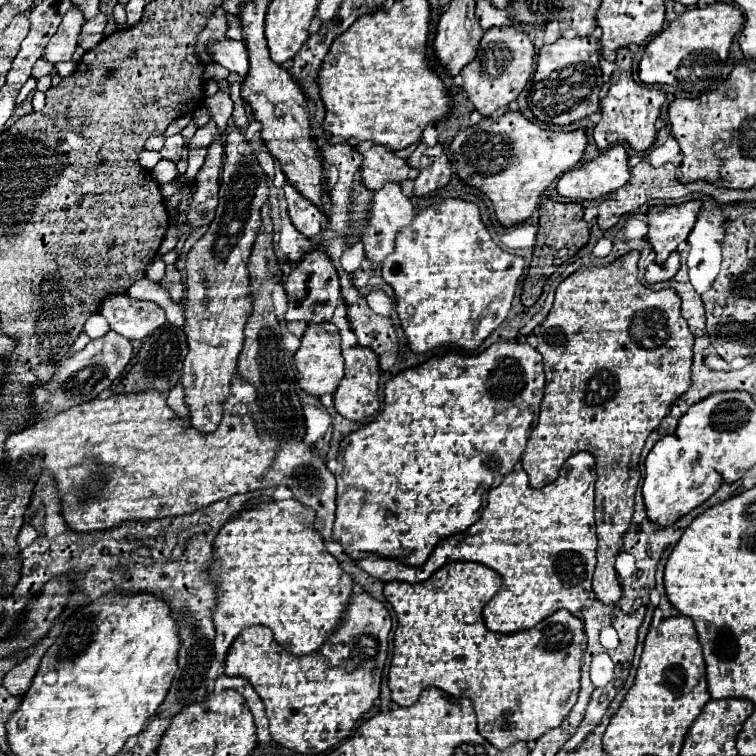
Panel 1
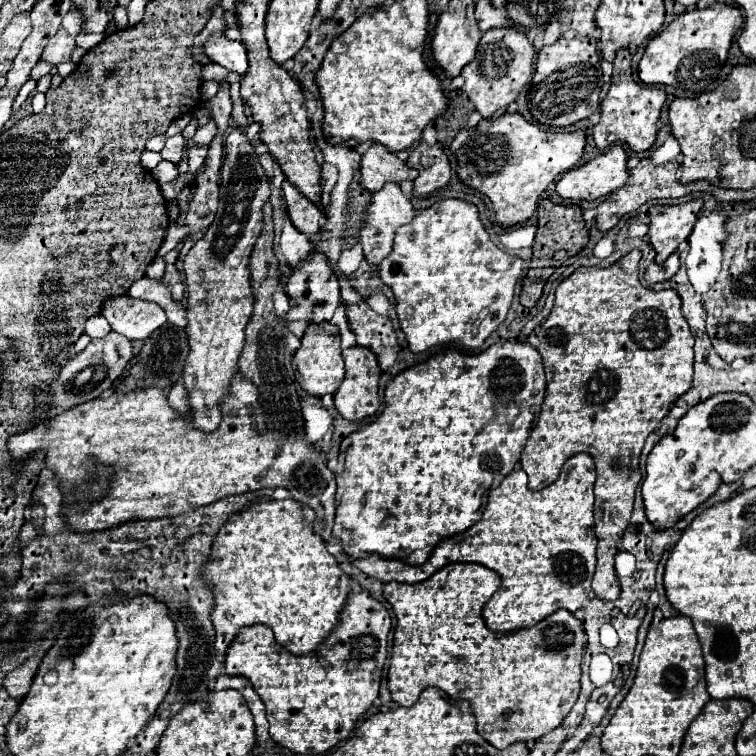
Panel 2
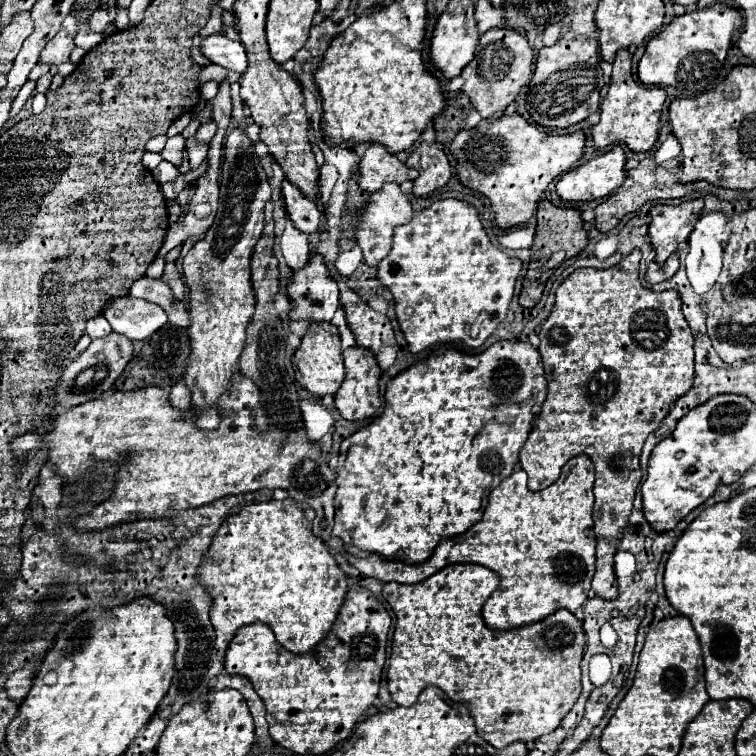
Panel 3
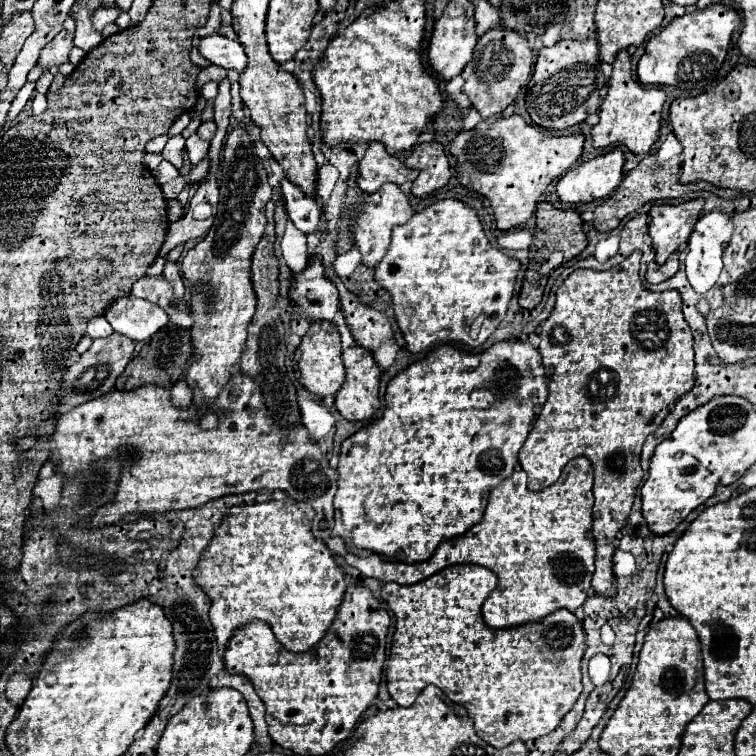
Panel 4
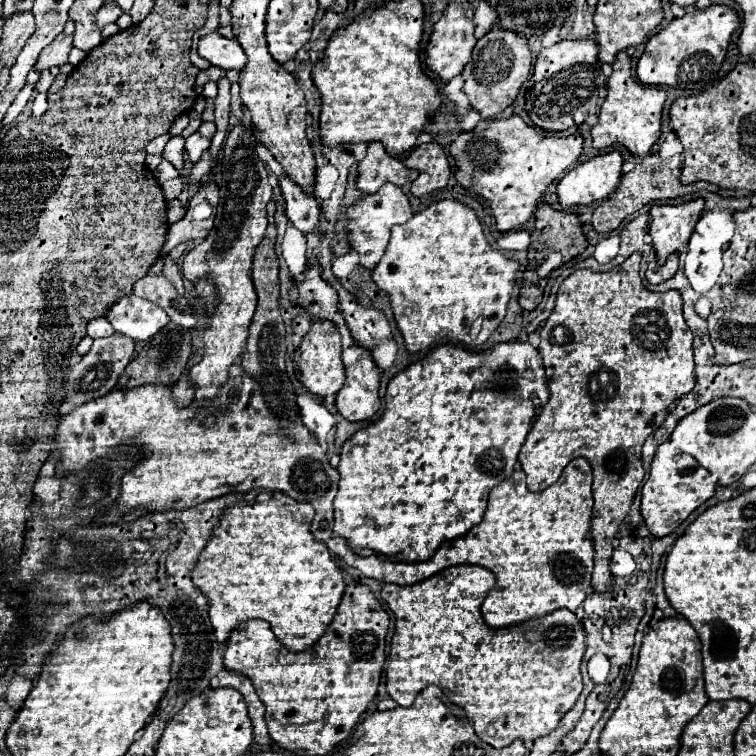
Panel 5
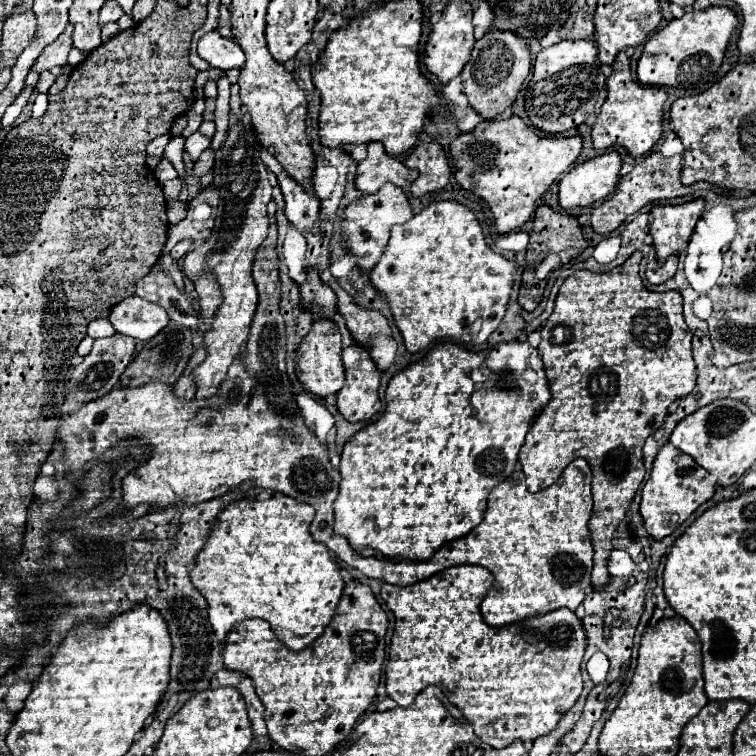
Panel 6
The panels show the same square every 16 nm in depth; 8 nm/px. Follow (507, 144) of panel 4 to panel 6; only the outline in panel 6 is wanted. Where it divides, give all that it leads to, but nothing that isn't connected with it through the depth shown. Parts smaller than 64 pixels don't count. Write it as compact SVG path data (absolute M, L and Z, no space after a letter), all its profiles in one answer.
M510 116L506 120L482 120L472 132L460 134L450 144L450 156L454 158L456 168L454 178L462 188L488 202L500 234L516 230L532 218L536 200L542 198L556 178L568 172L580 150L582 136L546 136L538 128L526 126L520 116Z

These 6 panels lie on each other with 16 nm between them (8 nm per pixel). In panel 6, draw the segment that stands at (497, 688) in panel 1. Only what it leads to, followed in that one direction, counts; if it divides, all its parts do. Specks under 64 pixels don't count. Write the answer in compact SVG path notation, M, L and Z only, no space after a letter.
M470 564L446 568L412 586L382 584L380 596L396 616L386 664L386 692L398 706L410 706L420 690L434 684L464 712L478 738L492 748L506 748L518 738L536 740L552 732L564 712L574 706L582 692L580 662L586 650L586 632L582 622L568 608L506 628L490 628L480 614L480 604L492 584L494 576L486 568Z

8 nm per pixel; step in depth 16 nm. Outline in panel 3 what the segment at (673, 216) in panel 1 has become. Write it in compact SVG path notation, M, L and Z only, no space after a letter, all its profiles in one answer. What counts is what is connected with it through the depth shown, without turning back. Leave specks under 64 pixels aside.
M690 200L678 206L664 206L656 204L650 208L650 224L648 236L656 250L656 262L664 264L666 258L678 250L682 242L688 240L698 214L702 212L704 200Z

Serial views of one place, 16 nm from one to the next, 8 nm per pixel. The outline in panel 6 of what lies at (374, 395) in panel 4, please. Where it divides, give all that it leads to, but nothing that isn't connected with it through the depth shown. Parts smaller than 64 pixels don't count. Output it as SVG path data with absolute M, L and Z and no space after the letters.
M352 344L342 352L346 384L336 394L336 408L348 422L370 420L380 408L380 370L364 346Z

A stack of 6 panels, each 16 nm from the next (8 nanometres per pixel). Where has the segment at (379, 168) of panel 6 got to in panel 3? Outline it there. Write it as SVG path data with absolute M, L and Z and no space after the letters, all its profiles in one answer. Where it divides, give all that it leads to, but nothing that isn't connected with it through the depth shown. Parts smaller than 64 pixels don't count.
M370 144L360 162L360 188L366 192L378 192L386 182L402 184L404 180L416 180L418 172L408 168L396 154L390 154L382 144Z

